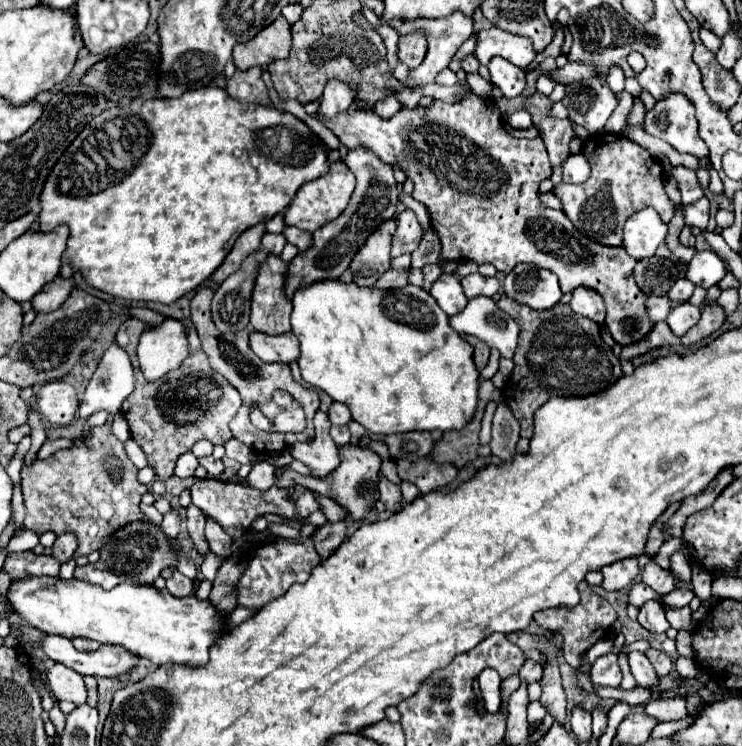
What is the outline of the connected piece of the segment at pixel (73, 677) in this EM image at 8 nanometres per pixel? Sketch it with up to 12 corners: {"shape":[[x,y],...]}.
{"shape":[[65,664],[47,672],[57,700],[87,704],[83,676]]}

